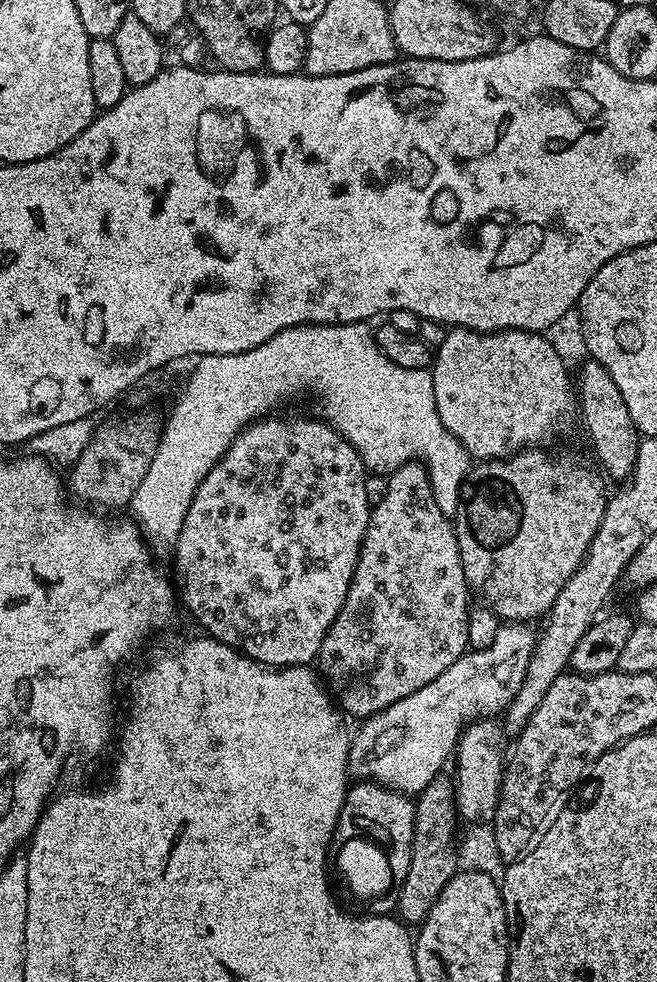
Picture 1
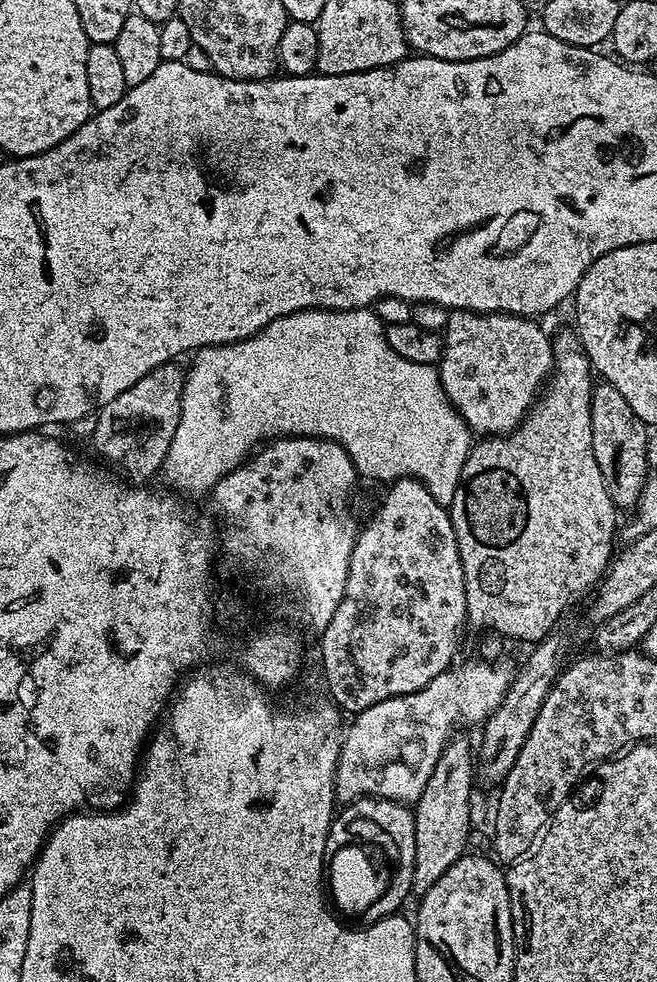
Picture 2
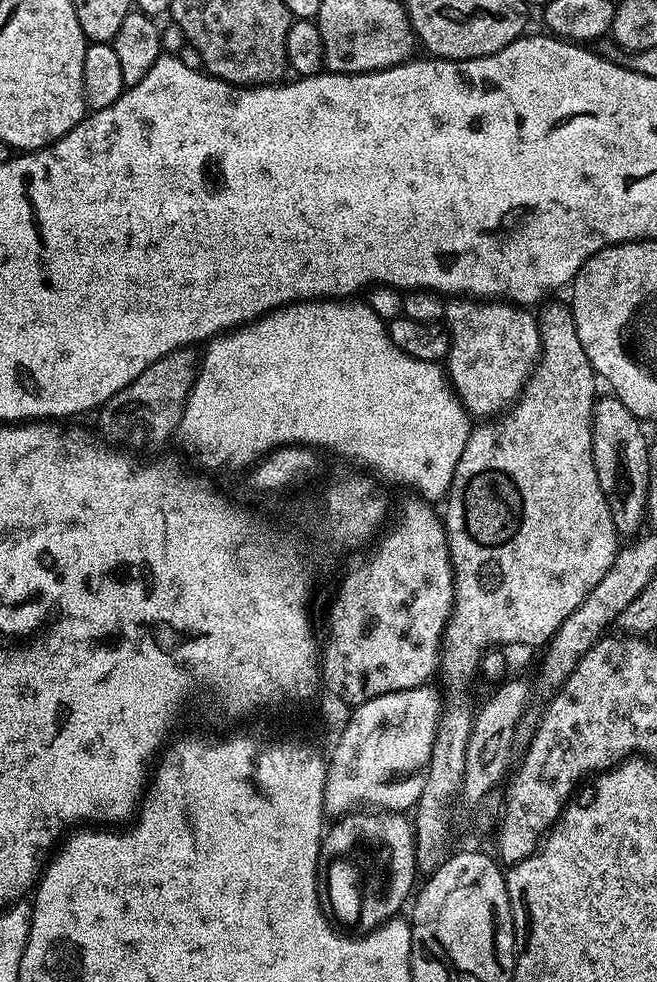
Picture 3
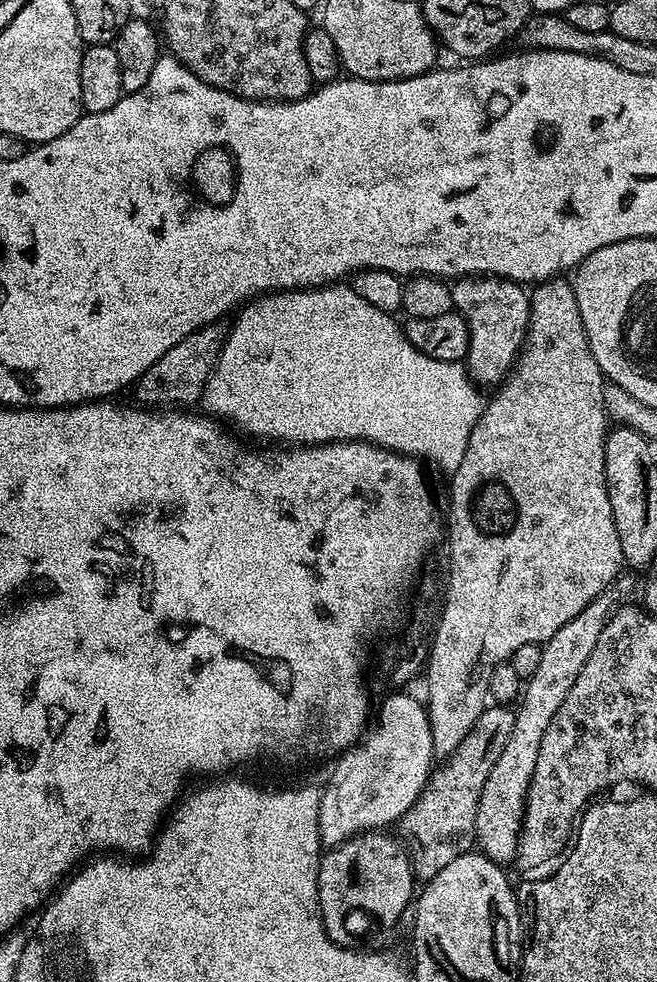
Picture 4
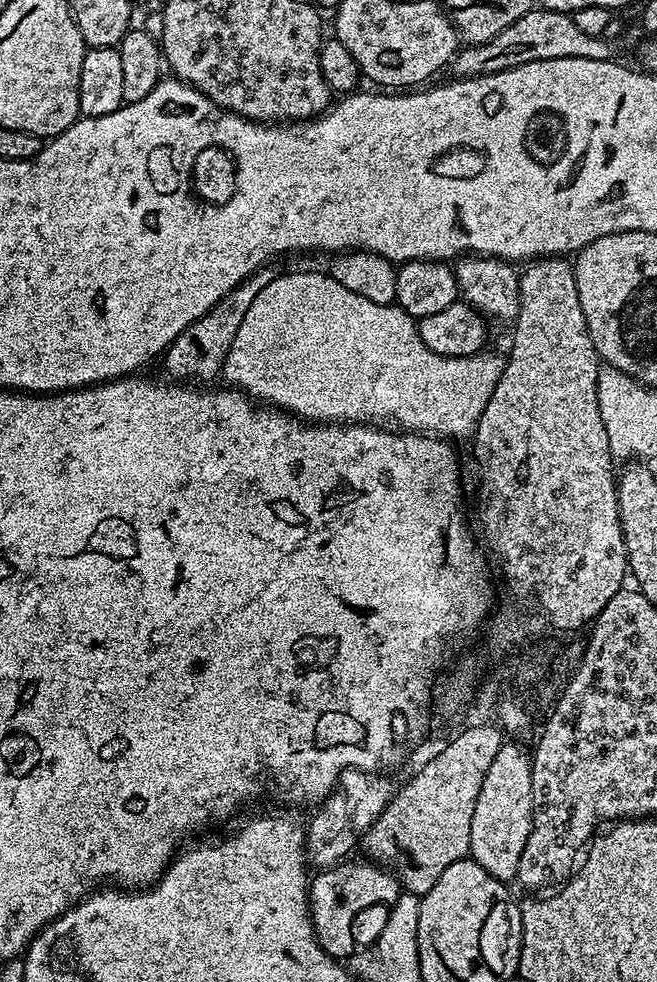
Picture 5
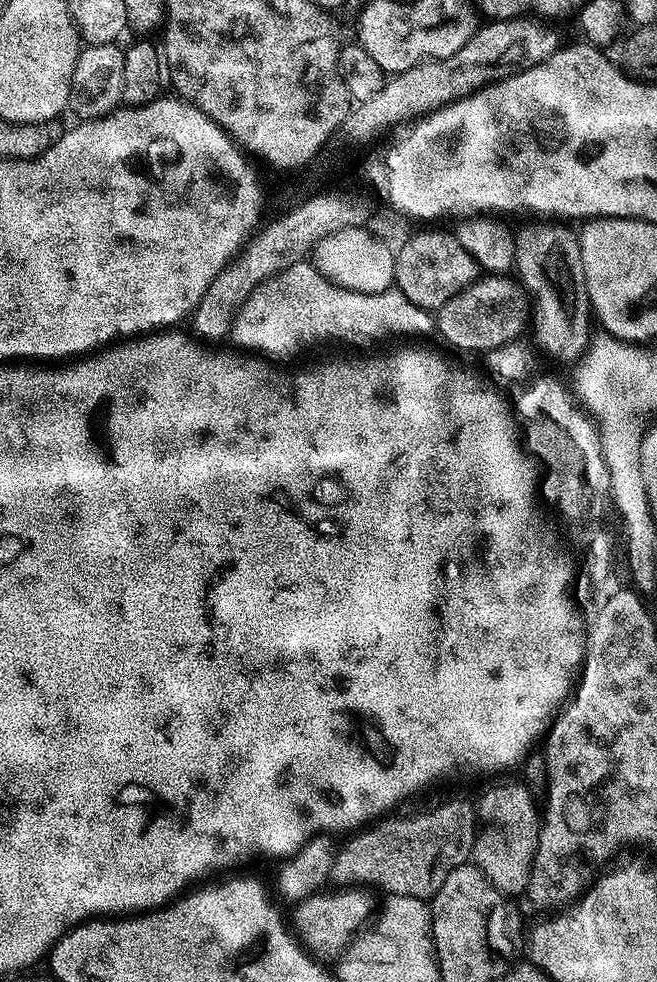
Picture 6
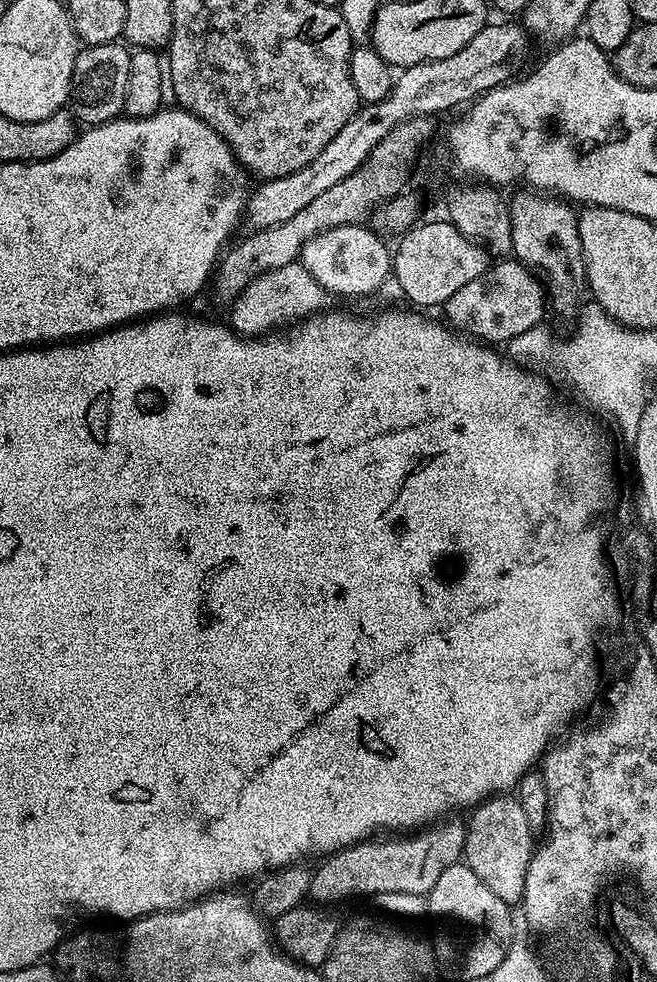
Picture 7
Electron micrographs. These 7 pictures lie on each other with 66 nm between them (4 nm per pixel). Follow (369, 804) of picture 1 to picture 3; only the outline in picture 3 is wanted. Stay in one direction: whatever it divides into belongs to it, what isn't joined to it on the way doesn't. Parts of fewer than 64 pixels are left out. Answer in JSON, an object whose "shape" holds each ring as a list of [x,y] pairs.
{"shape":[[[357,810],[343,818],[337,819],[333,824],[336,825],[333,828],[331,825],[327,829],[322,845],[322,852],[325,857],[348,856],[352,852],[351,847],[354,843],[362,838],[381,840],[381,843],[388,844],[393,857],[391,883],[388,883],[388,889],[384,891],[384,896],[379,898],[375,912],[375,922],[379,926],[393,919],[399,913],[396,911],[404,903],[406,903],[405,905],[409,903],[410,897],[418,884],[418,879],[416,880],[416,876],[418,877],[418,869],[416,867],[416,829],[413,821],[407,815],[398,812]]]}

